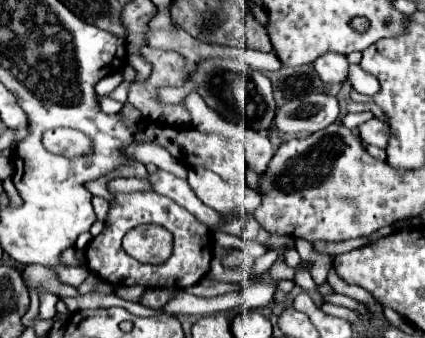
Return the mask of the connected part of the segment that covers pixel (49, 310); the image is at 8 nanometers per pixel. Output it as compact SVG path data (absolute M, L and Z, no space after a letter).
M39 288L39 302L41 302L41 314L39 314L39 318L43 318L43 320L53 318L55 316L55 304L57 304L57 300L59 298L55 294Z

